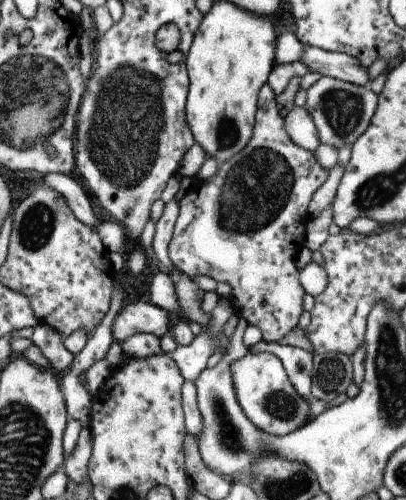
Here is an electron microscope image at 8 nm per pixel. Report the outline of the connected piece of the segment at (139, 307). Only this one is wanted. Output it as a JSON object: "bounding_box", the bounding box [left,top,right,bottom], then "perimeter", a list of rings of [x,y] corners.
{"bounding_box":[113,301,175,343],"perimeter":[[[125,301],[119,313],[121,315],[113,325],[113,335],[117,343],[125,343],[127,339],[141,333],[159,335],[163,339],[171,335],[171,329],[175,325],[175,317],[171,317],[169,311],[145,301],[139,301],[139,303]]]}

